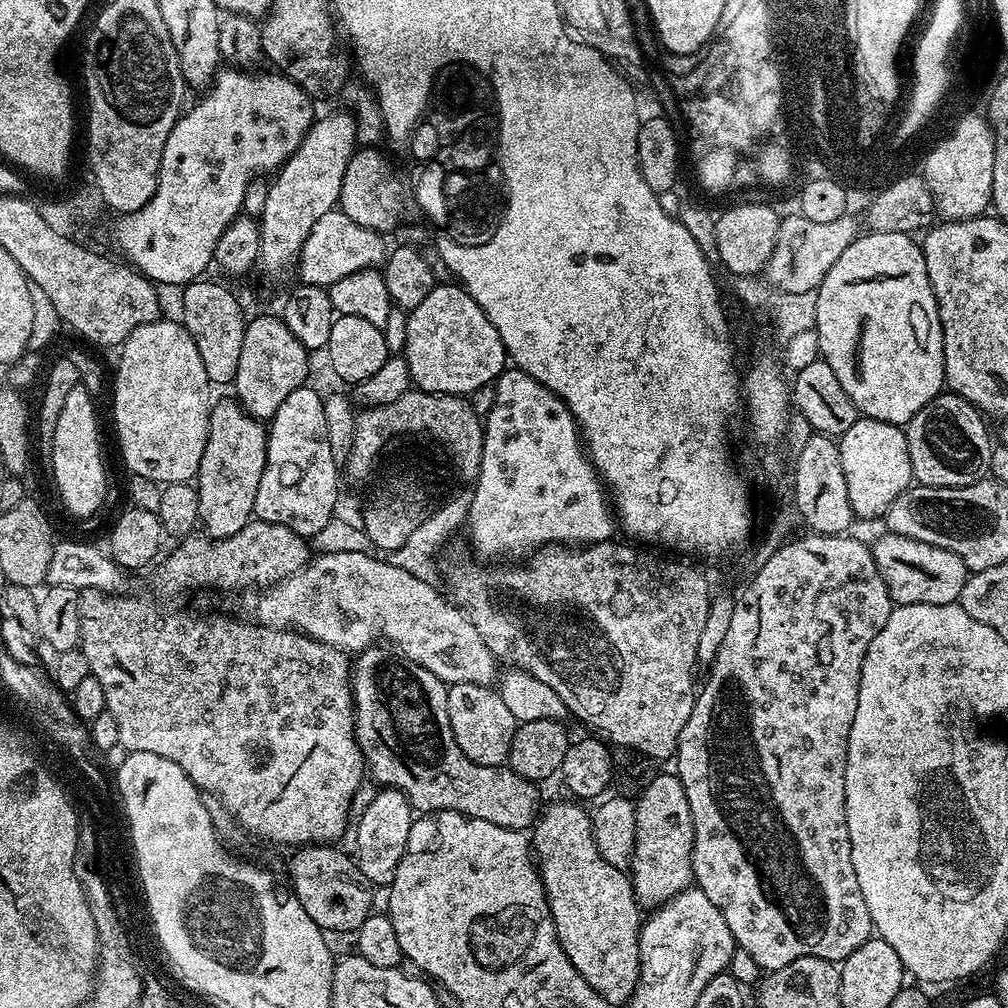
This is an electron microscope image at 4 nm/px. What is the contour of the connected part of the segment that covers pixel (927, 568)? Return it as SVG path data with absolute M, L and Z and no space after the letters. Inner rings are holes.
M885 531L884 536L871 545L872 557L882 576L882 582L888 587L888 594L896 604L954 604L959 601L962 586L968 581L968 567L958 558L958 554L950 554L950 550L942 550L938 546L930 546L921 540L906 538L902 534Z

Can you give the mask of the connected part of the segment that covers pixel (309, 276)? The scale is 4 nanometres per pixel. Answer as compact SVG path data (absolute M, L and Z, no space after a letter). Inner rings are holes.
M333 210L322 214L322 218L314 222L314 230L310 230L300 251L299 279L305 284L315 284L318 288L327 289L328 285L338 282L338 278L346 278L346 274L383 265L386 259L384 240L381 233L350 222L344 212Z

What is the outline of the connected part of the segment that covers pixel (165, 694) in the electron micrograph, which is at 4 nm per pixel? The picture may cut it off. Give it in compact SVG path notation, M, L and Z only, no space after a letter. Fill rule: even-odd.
M85 588L85 589L83 589L83 591L81 591L81 592L80 592L80 634L79 634L79 637L78 637L78 647L79 647L79 649L80 649L80 651L81 651L81 652L83 652L83 653L84 653L84 657L85 657L85 658L86 658L86 662L87 662L87 663L88 663L88 670L89 670L89 673L90 673L90 674L91 674L91 675L92 675L92 676L93 676L93 677L94 677L94 678L98 678L98 682L102 682L102 690L103 690L103 692L104 692L104 693L105 693L105 694L106 694L106 711L108 711L108 712L109 712L109 713L110 713L110 714L114 714L114 722L118 722L118 738L119 738L119 739L120 739L120 742L119 742L119 743L120 743L120 744L121 744L121 745L122 745L122 747L123 747L123 748L124 748L124 751L125 751L125 753L130 753L130 752L145 752L145 753L146 753L146 754L162 754L162 758L170 758L170 762L174 762L174 763L175 763L175 764L177 764L177 765L178 765L178 766L182 766L182 770L183 770L183 771L184 771L184 772L185 772L185 773L186 773L186 774L187 774L187 776L188 776L188 777L189 777L189 778L190 778L190 782L194 782L194 783L195 783L195 784L196 784L196 787L197 787L197 788L199 788L199 789L200 789L200 791L201 791L201 793L204 793L204 794L209 794L209 793L208 793L208 792L213 792L213 794L214 794L214 795L216 795L216 796L217 796L217 798L218 798L218 799L220 799L220 804L221 804L221 806L222 806L222 807L224 807L224 808L225 808L225 810L226 810L226 811L228 811L228 812L229 812L229 814L230 814L230 815L232 815L232 816L233 816L233 818L234 818L234 819L236 819L236 820L237 820L237 822L238 822L238 823L240 823L240 824L241 824L241 826L242 826L242 827L244 827L244 828L245 828L245 830L246 830L246 831L248 831L248 832L249 832L249 834L250 834L250 835L252 835L252 836L257 836L257 838L258 838L258 839L260 839L260 840L269 840L269 842L270 842L270 843L272 843L272 844L292 844L292 845L291 845L291 846L308 846L308 845L313 845L313 844L323 844L323 845L325 845L325 846L328 846L328 845L331 845L331 844L332 844L332 843L333 843L333 842L336 842L336 839L338 839L338 838L339 838L339 836L340 836L340 835L342 835L342 834L343 834L343 832L344 832L344 827L346 827L346 826L347 826L347 824L348 824L348 807L350 807L350 806L351 806L351 804L352 804L352 799L354 799L354 798L355 798L355 796L356 796L356 791L358 791L358 790L359 790L359 788L360 788L360 783L362 783L362 782L363 782L363 780L366 780L366 769L365 769L365 766L364 766L364 755L363 755L363 754L362 754L362 750L361 750L361 749L360 749L360 746L359 746L359 744L358 744L358 742L357 742L357 741L356 741L356 714L355 714L355 712L353 712L353 711L352 711L352 664L351 664L351 663L350 663L350 656L349 656L349 653L347 653L347 652L343 652L343 651L342 651L342 650L338 650L338 649L337 649L337 648L335 648L335 647L334 647L334 646L332 646L332 645L330 645L330 644L323 644L323 643L322 643L322 642L318 642L318 641L317 641L317 640L315 640L315 639L314 639L314 638L310 638L310 637L309 637L309 636L302 636L302 635L300 635L300 633L299 633L299 632L297 632L297 631L295 631L295 630L289 630L289 629L287 629L287 628L268 628L268 627L267 627L267 626L265 626L265 624L258 624L258 623L255 623L255 622L245 622L245 621L244 621L244 620L243 620L243 619L240 619L240 620L241 620L241 621L240 621L240 620L231 620L231 618L230 618L230 617L228 617L228 616L212 616L212 617L210 617L210 618L209 618L209 620L203 620L203 618L202 618L202 617L200 617L200 616L187 616L187 614L186 614L186 613L184 613L184 612L171 612L171 610L170 610L170 609L168 609L168 608L163 608L163 606L162 606L162 605L160 605L160 604L155 604L155 602L154 602L154 601L152 601L152 600L151 600L151 598L150 598L150 597L148 597L148 596L120 596L120 595L124 595L124 594L109 594L109 593L107 593L107 592L99 592L99 591L98 591L98 590L94 590L94 589L93 589L93 588Z

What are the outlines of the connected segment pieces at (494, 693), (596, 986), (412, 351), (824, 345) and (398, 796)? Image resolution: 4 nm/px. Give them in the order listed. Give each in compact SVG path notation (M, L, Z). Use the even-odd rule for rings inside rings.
M474 682L451 685L448 690L448 713L450 726L454 730L454 742L458 742L462 754L466 754L470 762L499 768L507 761L518 722L495 687Z
M568 800L552 804L549 808L547 805L539 813L530 832L530 847L552 911L556 937L566 958L570 958L574 970L578 970L578 974L586 978L586 982L609 1006L624 1006L634 994L634 986L638 986L642 909L632 889L629 873L625 869L610 866L610 862L606 862L602 854L598 854L589 809L584 809L587 807L583 803Z
M437 283L436 287L418 302L408 313L408 325L404 328L404 349L402 355L413 385L421 392L437 392L451 396L470 397L479 387L491 385L506 368L506 353L494 322L486 318L482 306L470 298L470 294L459 283Z
M865 231L834 262L817 294L817 332L819 355L834 370L842 390L850 394L861 417L878 422L908 425L935 396L945 391L944 335L930 278L926 274L924 249L906 232Z
M380 790L369 802L356 824L356 852L354 862L369 885L391 885L394 874L398 874L398 862L402 862L406 842L410 838L410 826L414 819L412 803L401 792Z

